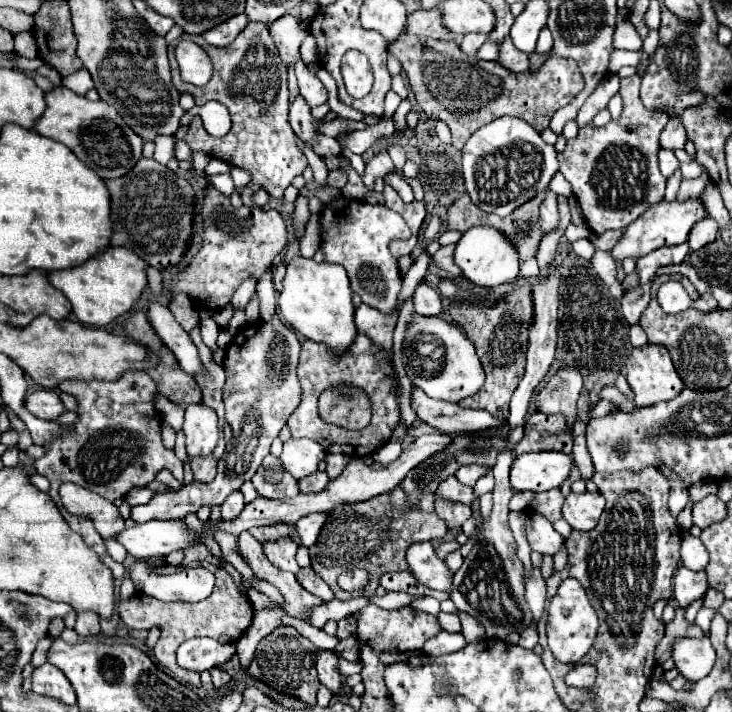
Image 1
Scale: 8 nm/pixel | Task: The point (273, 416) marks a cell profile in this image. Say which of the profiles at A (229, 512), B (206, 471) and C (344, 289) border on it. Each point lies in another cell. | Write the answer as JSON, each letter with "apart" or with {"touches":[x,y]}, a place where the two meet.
{"A":{"touches":[229,495]},"B":{"touches":[213,477]},"C":{"touches":[287,323]}}

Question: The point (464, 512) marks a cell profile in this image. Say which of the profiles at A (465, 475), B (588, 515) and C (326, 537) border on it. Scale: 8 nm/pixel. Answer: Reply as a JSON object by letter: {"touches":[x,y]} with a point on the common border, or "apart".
{"A":"apart","B":"apart","C":{"touches":[440,517]}}

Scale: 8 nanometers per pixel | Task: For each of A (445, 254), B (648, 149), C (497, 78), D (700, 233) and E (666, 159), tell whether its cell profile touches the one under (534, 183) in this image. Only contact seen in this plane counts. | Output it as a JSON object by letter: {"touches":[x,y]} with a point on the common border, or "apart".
{"A":"apart","B":{"touches":[557,162]},"C":{"touches":[499,117]},"D":"apart","E":"apart"}

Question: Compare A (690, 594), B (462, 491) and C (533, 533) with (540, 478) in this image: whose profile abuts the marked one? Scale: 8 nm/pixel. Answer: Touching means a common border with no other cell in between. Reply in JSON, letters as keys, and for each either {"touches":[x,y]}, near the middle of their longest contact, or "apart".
{"A":"apart","B":"apart","C":"apart"}

